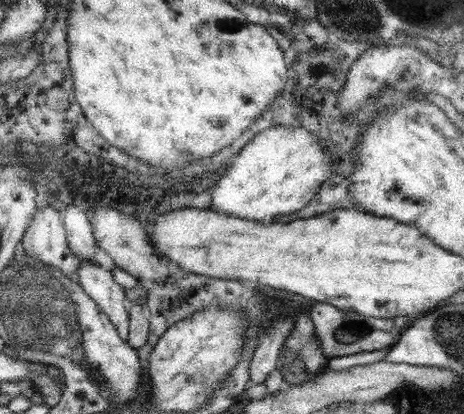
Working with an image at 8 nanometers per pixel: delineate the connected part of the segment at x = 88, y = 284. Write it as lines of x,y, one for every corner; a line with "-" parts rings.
82,260
74,277
88,297
111,318
118,336
127,343
128,309
124,305
126,295
114,274
98,262

